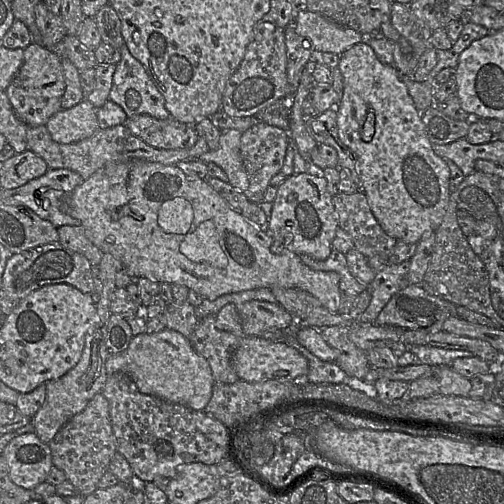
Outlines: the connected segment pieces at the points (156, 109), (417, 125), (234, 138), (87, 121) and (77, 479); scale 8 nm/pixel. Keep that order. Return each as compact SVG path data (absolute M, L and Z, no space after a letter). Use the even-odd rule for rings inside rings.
M125 43L119 50L121 60L116 65L109 100L121 106L128 117L142 114L160 120L172 117L165 108L164 96L142 63L130 53Z
M366 40L351 46L340 55L337 68L343 77L337 113L337 132L340 141L353 153L360 178L360 190L364 192L370 209L384 232L404 243L416 244L426 232L435 232L449 203L449 168L436 155L426 133L421 115L409 95L403 76L393 65L379 61Z
M237 129L222 131L218 148L209 150L197 160L217 164L229 178L228 183L244 192L249 187L249 178L241 157L242 133Z
M87 99L77 105L62 109L47 122L52 139L60 144L70 144L92 136L98 129L97 109Z
M97 393L86 408L72 417L48 443L53 466L62 470L67 479L87 497L98 487L98 482L109 470L109 464L116 451L112 430L109 403L103 394Z

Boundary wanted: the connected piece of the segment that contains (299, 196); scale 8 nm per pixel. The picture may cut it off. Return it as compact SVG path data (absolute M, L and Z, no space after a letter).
M300 173L290 175L280 184L265 233L273 239L273 253L280 253L288 247L297 255L306 254L316 260L325 260L331 253L332 240L338 227L326 179L323 176Z

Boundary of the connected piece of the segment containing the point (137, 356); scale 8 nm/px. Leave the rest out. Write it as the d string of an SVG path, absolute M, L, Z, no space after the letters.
M169 328L157 333L145 332L134 336L125 351L110 355L106 361L106 371L107 375L124 372L131 377L141 393L196 411L204 411L212 396L214 378L208 361L194 350L188 338Z

